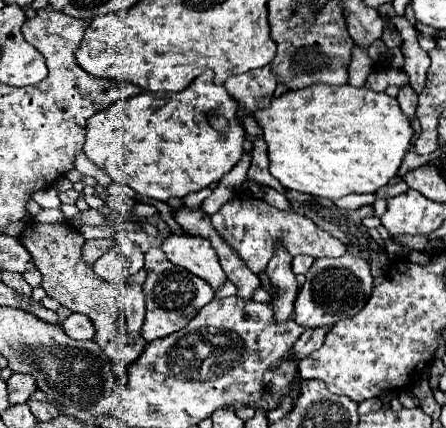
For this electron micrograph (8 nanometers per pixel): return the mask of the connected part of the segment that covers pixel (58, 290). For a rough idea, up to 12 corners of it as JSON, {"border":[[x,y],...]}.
{"border":[[65,223],[19,235],[41,287],[95,323],[117,379],[145,347],[125,339],[119,289],[81,263],[83,235]]}

